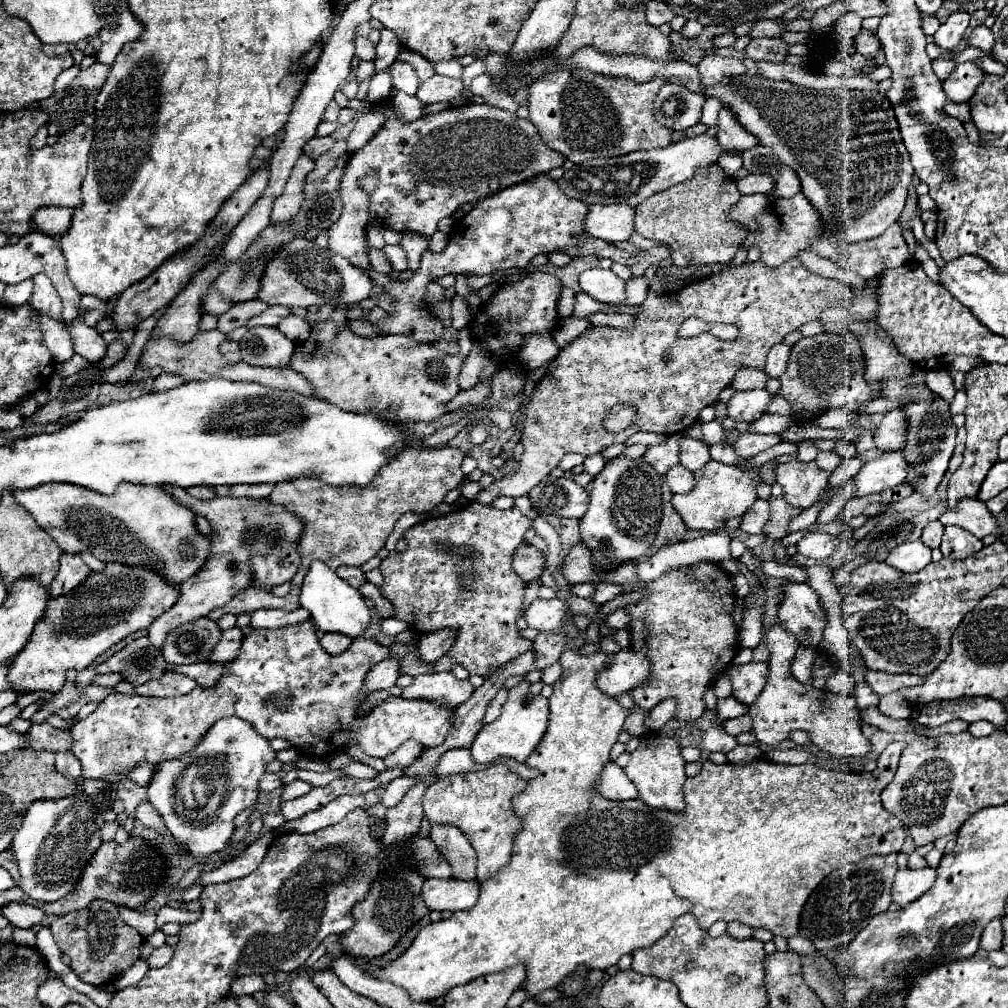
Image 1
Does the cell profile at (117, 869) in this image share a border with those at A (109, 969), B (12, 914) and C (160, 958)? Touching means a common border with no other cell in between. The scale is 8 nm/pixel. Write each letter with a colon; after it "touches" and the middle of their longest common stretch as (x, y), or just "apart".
A: touches (88, 905)
B: touches (40, 908)
C: apart

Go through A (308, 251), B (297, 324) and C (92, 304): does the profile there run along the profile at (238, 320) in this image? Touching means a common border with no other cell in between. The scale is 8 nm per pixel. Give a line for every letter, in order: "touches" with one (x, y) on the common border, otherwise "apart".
A: touches (263, 301)
B: apart
C: apart

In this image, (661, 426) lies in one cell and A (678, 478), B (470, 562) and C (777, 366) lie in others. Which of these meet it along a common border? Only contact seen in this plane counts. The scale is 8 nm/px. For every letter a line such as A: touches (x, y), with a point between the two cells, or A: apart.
A: apart
B: touches (482, 503)
C: touches (767, 353)

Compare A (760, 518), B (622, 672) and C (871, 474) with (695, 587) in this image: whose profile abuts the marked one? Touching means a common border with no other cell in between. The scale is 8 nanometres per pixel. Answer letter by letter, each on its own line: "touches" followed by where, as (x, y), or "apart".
A: apart
B: touches (649, 664)
C: apart

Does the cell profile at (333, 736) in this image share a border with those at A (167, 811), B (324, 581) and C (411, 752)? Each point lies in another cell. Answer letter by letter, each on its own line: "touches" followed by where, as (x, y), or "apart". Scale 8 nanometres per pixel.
A: touches (209, 729)
B: touches (314, 624)
C: touches (402, 744)

